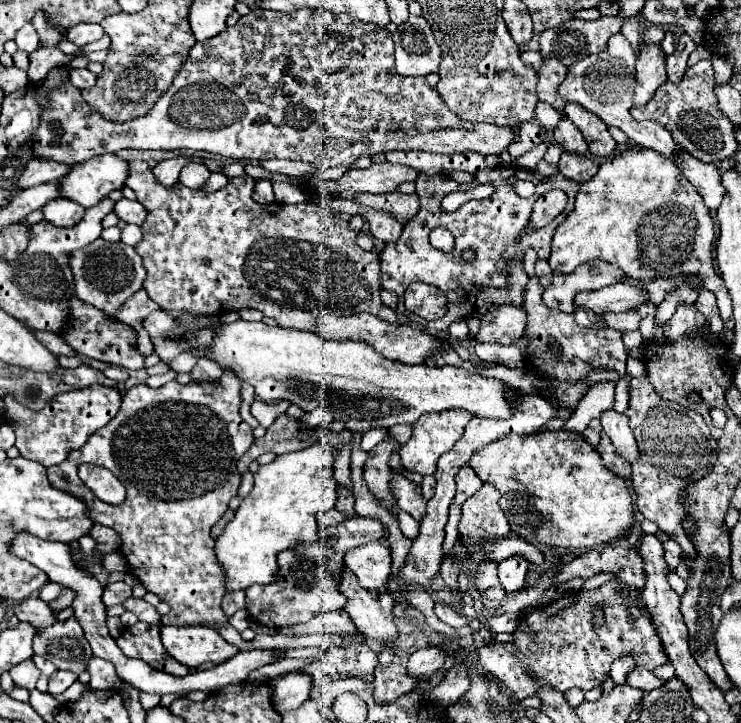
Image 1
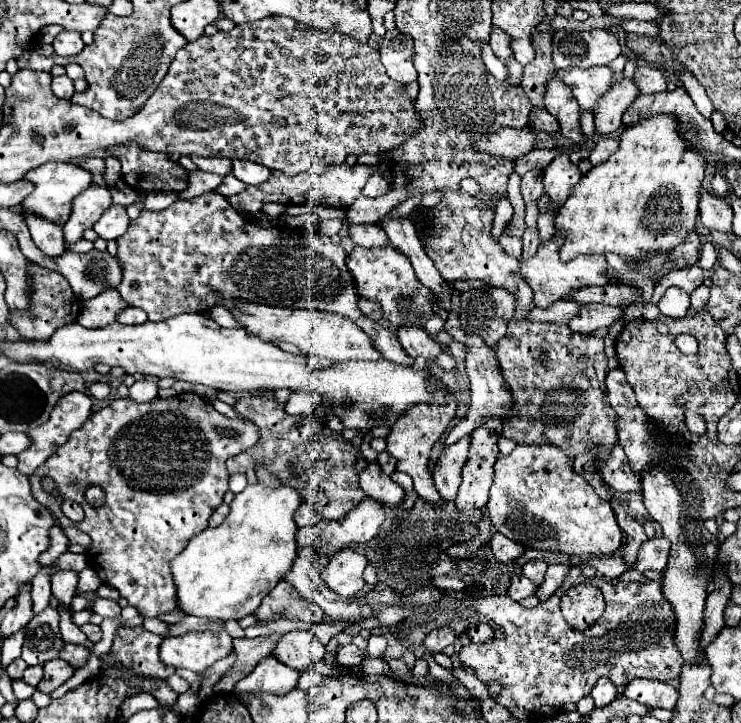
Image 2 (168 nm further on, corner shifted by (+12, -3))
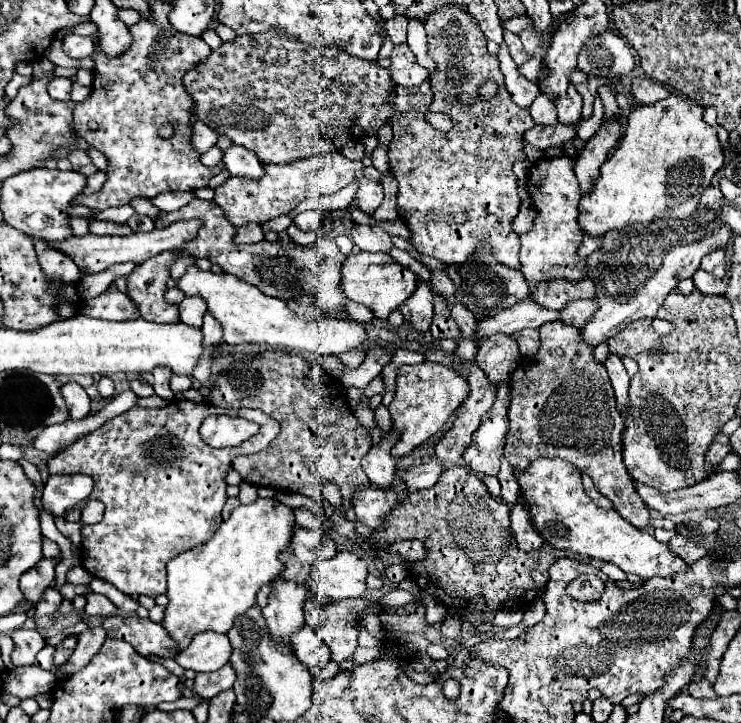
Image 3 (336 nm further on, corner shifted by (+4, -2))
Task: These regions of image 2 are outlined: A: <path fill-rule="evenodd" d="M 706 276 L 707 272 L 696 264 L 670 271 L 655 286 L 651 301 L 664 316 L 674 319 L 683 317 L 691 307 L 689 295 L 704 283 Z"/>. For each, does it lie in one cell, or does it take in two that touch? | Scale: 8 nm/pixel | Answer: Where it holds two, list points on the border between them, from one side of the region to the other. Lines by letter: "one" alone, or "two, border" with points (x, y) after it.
A: two, border (688, 295), (680, 287), (671, 285), (661, 295), (657, 305)

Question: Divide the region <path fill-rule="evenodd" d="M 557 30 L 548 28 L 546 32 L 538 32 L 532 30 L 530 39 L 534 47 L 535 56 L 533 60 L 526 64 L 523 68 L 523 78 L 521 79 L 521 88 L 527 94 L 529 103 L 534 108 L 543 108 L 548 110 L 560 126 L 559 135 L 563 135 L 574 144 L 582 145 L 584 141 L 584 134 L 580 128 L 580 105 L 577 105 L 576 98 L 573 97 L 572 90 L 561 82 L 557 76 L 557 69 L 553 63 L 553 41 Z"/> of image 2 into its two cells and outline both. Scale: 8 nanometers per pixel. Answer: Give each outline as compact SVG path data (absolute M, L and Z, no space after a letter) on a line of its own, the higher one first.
M548 28L546 32L532 30L530 39L534 47L533 60L523 68L521 88L527 94L529 103L534 108L543 107L543 96L547 90L547 82L557 69L553 63L553 41L557 30Z
M556 72L547 82L542 108L548 110L558 121L559 135L563 135L574 144L583 144L585 137L580 128L580 105L577 105L572 90L561 82Z

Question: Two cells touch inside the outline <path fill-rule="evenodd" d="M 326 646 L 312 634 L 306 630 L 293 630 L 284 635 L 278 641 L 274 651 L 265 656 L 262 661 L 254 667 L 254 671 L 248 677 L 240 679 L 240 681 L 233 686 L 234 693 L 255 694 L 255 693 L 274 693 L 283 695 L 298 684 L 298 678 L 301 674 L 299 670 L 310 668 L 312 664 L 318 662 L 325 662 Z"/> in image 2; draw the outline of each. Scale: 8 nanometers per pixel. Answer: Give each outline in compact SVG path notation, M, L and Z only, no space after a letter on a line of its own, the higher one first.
M293 630L284 635L278 641L272 651L276 658L290 668L304 670L312 664L325 662L326 646L306 630Z
M271 652L258 662L252 674L240 679L233 686L233 691L246 695L255 693L283 695L290 692L298 684L298 678L301 676L298 671L280 662L276 655Z

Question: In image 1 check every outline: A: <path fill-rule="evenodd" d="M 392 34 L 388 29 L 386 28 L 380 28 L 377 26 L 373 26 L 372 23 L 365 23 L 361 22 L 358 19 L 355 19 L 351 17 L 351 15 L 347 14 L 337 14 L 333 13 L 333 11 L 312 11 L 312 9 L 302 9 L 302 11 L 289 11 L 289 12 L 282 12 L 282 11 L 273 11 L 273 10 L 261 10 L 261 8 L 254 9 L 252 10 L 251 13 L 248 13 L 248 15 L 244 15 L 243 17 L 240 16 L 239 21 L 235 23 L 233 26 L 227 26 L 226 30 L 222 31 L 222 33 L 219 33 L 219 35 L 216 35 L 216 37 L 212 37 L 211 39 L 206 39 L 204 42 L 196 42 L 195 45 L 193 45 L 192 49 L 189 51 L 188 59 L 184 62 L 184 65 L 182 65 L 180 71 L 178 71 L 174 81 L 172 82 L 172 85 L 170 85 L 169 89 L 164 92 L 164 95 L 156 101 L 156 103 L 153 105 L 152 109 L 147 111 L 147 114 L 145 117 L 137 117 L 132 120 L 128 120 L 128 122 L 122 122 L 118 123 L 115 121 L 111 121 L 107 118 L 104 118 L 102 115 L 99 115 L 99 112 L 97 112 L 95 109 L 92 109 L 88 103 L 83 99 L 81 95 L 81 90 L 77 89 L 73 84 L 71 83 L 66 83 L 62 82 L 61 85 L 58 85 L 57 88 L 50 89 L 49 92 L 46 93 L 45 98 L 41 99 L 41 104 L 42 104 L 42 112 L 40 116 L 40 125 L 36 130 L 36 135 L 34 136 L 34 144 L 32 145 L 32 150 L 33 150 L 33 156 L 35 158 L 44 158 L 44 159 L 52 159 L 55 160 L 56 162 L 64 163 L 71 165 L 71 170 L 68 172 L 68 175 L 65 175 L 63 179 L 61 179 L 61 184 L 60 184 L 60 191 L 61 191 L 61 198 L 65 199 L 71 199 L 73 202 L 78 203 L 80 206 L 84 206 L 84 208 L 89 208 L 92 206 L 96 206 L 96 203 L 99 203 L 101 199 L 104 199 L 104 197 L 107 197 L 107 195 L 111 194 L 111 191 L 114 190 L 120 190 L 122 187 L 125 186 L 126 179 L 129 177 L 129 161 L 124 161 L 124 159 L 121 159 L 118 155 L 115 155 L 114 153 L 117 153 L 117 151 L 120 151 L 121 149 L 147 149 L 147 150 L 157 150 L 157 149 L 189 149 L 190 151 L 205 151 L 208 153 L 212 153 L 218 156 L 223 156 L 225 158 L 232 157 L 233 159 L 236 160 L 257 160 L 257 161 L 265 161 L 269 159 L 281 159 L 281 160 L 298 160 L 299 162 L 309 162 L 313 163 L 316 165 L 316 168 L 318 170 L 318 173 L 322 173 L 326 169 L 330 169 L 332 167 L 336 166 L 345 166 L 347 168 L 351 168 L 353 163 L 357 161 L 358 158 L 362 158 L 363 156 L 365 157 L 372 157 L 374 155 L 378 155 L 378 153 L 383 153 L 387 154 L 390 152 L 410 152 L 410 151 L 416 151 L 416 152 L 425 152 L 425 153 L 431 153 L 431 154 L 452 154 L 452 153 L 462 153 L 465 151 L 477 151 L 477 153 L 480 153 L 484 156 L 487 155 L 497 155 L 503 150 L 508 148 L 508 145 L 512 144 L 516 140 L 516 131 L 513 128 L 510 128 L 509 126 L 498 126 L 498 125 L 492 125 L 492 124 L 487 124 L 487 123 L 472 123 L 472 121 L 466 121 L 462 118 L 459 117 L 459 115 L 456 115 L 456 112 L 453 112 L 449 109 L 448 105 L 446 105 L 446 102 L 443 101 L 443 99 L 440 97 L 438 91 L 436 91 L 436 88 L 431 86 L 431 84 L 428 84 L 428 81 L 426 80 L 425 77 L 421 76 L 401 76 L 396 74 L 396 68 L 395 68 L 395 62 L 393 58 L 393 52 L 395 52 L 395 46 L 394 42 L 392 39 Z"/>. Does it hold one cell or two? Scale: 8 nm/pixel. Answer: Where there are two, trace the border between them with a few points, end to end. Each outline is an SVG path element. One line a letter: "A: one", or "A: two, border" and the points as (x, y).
A: two, border (113, 154), (93, 155), (80, 162), (70, 164)

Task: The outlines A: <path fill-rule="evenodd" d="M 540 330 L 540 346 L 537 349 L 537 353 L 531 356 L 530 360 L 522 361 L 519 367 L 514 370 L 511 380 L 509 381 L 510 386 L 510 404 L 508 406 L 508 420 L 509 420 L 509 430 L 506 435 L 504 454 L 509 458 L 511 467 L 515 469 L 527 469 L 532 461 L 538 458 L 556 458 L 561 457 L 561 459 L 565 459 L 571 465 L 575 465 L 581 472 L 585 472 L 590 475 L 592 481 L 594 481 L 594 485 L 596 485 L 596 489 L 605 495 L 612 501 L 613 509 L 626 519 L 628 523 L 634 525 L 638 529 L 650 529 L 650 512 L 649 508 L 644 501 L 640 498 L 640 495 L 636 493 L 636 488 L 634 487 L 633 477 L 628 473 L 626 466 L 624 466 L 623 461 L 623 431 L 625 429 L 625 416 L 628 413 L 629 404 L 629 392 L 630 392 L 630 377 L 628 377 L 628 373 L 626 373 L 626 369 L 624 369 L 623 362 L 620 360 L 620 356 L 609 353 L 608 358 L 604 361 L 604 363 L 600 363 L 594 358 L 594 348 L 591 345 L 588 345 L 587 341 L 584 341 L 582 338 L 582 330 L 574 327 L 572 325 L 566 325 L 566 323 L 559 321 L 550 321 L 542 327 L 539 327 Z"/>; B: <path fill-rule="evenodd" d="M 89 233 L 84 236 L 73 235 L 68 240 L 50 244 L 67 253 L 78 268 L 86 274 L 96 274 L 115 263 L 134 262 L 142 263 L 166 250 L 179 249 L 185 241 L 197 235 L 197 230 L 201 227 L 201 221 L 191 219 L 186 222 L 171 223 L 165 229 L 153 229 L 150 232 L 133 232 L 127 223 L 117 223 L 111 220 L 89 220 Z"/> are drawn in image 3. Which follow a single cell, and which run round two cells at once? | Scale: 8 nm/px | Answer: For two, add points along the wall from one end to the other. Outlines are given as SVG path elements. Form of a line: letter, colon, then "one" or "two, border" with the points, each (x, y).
A: two, border (604, 363), (609, 382), (613, 388), (616, 408), (624, 418)
B: two, border (89, 232), (112, 235), (125, 235), (133, 232)

